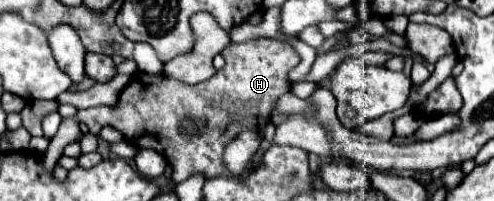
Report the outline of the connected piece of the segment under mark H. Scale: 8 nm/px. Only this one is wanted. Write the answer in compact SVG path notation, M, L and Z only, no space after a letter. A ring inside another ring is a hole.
M258 37L252 41L244 41L244 43L230 43L224 51L224 67L218 69L208 81L196 83L196 85L188 85L184 81L176 81L170 75L158 73L158 75L150 75L150 73L134 73L130 83L122 89L122 93L118 95L116 105L102 105L102 107L88 107L78 111L76 119L78 121L86 121L88 129L98 135L100 129L104 125L112 125L116 127L128 143L132 143L138 149L154 149L160 155L164 155L164 159L172 165L172 181L174 183L182 183L192 175L204 175L204 179L212 179L212 177L234 177L234 179L248 179L248 175L254 169L254 159L250 161L248 169L242 175L234 175L226 163L224 163L224 149L242 133L242 131L254 131L260 139L264 133L264 127L270 123L272 111L276 109L276 101L290 91L290 79L288 73L300 63L298 53L282 41L276 39L266 39L266 37ZM182 121L192 121L196 125L196 133L188 133L182 127Z

